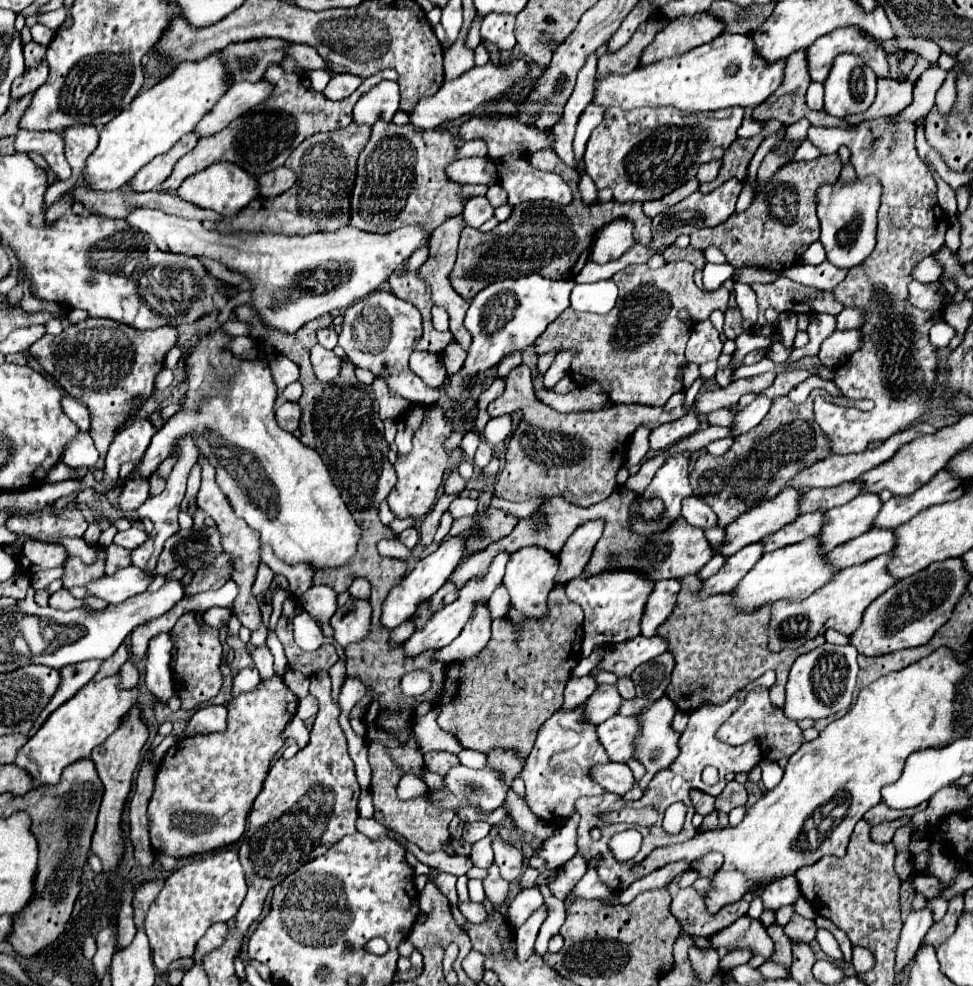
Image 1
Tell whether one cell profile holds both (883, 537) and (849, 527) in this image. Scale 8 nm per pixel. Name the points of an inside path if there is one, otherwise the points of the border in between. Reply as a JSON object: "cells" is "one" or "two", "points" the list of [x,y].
{"cells":"two","points":[[828,552],[840,544],[845,544],[847,541],[862,536],[862,534],[865,534],[873,527]]}

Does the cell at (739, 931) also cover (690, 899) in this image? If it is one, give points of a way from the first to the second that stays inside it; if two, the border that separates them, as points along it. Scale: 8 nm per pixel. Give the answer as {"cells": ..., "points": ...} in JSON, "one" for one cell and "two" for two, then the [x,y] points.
{"cells":"two","points":[[709,939],[716,932],[722,931],[722,928],[733,924],[740,916],[747,915]]}

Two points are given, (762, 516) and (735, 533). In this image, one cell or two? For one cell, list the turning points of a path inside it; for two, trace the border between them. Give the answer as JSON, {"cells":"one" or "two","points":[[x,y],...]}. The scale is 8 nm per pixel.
{"cells":"one","points":[[748,524]]}

